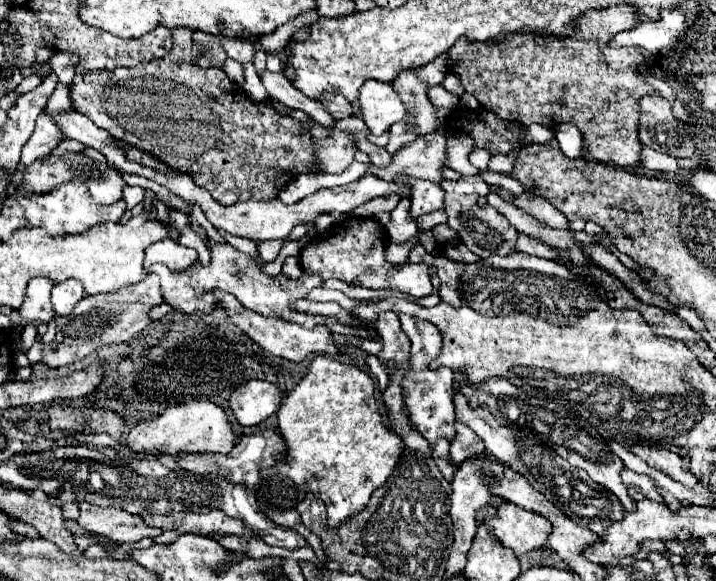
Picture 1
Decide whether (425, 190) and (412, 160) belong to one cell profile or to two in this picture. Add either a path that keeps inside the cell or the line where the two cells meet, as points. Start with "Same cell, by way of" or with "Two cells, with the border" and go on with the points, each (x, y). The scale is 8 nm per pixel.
Two cells, with the border (394, 181), (397, 177), (400, 177), (401, 175), (406, 175), (409, 177), (430, 180), (430, 182), (433, 182), (434, 184), (441, 185)

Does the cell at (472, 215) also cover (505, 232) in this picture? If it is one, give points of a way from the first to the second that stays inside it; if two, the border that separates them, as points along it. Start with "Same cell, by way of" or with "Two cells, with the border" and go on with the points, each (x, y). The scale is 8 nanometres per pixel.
Same cell, by way of (482, 215)

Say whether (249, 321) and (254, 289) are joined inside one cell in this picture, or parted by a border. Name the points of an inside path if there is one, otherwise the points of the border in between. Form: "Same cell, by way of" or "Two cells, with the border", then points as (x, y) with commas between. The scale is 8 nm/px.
Two cells, with the border (218, 306), (219, 300), (215, 295), (215, 291), (224, 291), (229, 293), (229, 295), (234, 295), (246, 308), (262, 316), (281, 318), (304, 326)

